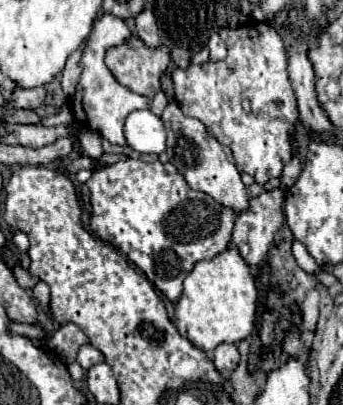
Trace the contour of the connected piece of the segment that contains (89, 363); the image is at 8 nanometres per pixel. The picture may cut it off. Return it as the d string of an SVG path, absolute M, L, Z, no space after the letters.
M85 344L85 346L79 350L79 356L77 356L77 362L79 362L85 370L93 368L95 364L101 364L103 360L105 360L103 354L101 354L95 346L91 346L91 344Z

